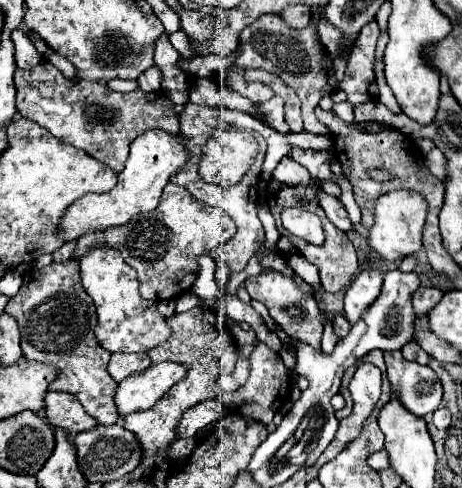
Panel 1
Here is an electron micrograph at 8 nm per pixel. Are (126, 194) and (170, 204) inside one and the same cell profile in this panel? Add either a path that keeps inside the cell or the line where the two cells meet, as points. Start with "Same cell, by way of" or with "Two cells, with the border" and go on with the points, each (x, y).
Two cells, with the border (78, 240), (86, 236), (87, 233), (106, 232), (107, 229), (120, 227), (128, 223), (139, 213), (152, 211), (159, 204), (163, 189), (169, 182)

